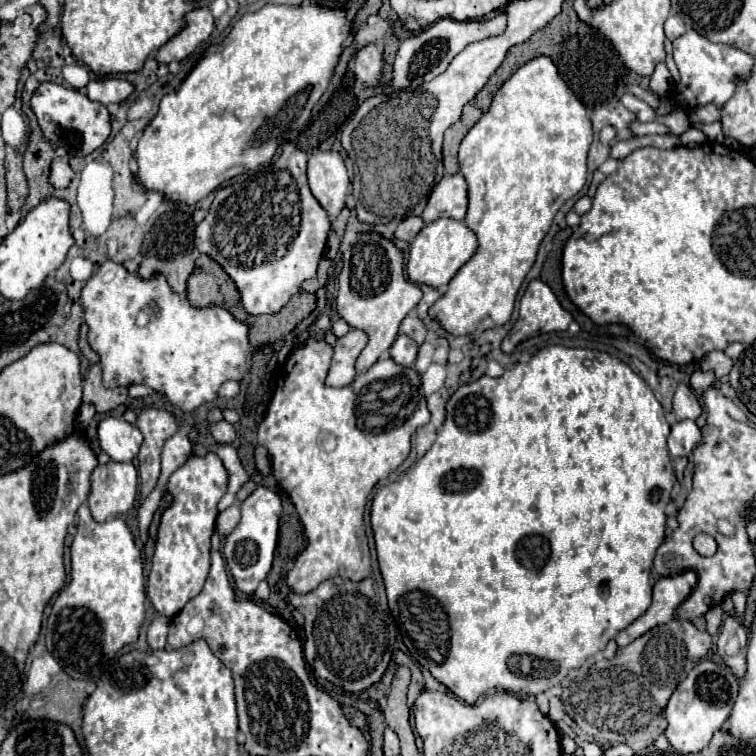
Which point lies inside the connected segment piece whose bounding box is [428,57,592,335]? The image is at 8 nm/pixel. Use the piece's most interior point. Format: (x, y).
(527, 155)

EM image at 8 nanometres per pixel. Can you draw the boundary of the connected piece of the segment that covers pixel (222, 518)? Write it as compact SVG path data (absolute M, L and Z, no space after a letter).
M234 503L234 505L230 505L226 511L222 511L218 515L218 531L220 531L220 535L226 537L238 525L238 521L240 521L240 505Z

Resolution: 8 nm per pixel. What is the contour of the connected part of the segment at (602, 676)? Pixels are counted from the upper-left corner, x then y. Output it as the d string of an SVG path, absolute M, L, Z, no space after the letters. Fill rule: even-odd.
M672 619L658 625L630 645L618 647L614 659L596 657L576 669L564 685L564 709L580 729L594 737L596 743L606 747L624 743L636 753L642 753L642 749L652 745L656 737L664 733L664 709L668 699L696 665L696 655L700 661L710 645L710 635L706 631L696 631L690 621Z

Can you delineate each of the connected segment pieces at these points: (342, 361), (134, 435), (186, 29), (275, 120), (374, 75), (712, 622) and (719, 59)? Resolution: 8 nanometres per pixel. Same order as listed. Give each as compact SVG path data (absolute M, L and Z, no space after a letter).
M350 329L344 337L336 341L332 365L326 377L328 387L346 387L354 381L354 375L356 375L354 363L366 343L368 343L368 335L358 329Z
M106 417L98 423L98 443L112 461L132 461L142 445L142 433L122 417Z
M194 9L188 15L184 15L186 25L168 41L164 43L158 53L156 61L168 65L170 61L182 61L186 55L190 55L202 41L206 41L214 29L214 19L210 9Z
M264 5L260 11L256 13L246 13L242 15L232 31L224 37L224 41L216 47L210 47L208 53L204 55L204 59L192 69L192 73L182 81L180 89L168 93L162 97L160 101L160 109L156 113L156 117L150 121L150 125L144 129L138 147L136 147L136 163L138 163L138 171L136 171L136 179L138 183L146 189L146 191L158 191L162 193L166 199L176 201L176 203L186 203L186 205L194 205L198 201L202 201L208 193L212 193L214 189L218 189L224 181L230 181L232 177L256 169L262 163L268 163L280 141L284 139L284 135L288 133L288 129L300 129L304 127L304 123L308 123L310 119L310 111L314 107L314 103L320 99L320 95L326 91L326 85L334 73L334 67L338 63L338 55L342 53L342 43L350 37L350 25L346 23L346 13L342 9L320 9L318 5L300 5L300 7L290 7L290 5Z
M364 45L354 59L354 73L356 79L364 81L368 87L378 85L378 79L382 75L382 51L376 45Z
M714 605L714 607L708 609L708 613L706 613L708 633L718 633L718 629L722 625L722 617L724 617L724 611L720 609L720 605Z
M694 29L674 39L672 45L674 45L674 61L680 71L680 81L674 87L674 97L686 109L696 109L708 103L714 103L720 109L736 93L736 79L744 79L752 73L754 65L752 55L732 45L712 43L706 37L700 37Z

